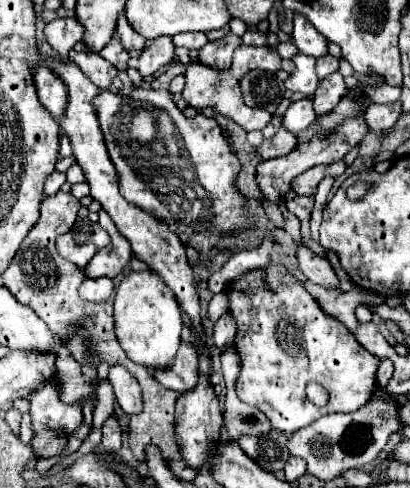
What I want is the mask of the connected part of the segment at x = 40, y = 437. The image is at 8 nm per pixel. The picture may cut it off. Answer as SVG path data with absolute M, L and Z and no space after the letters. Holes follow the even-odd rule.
M47 382L39 392L31 394L29 398L31 402L31 424L33 424L33 440L31 440L31 448L33 448L33 454L37 456L37 460L43 460L43 458L57 458L61 456L61 452L67 448L67 442L69 442L69 436L81 426L83 422L83 414L81 414L81 408L77 404L73 406L67 406L59 400L59 394L57 394L57 388L53 382ZM57 428L63 428L65 436L57 436Z

